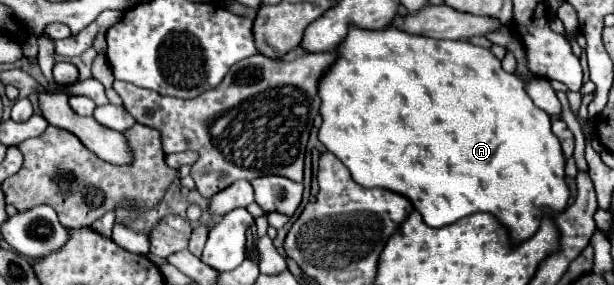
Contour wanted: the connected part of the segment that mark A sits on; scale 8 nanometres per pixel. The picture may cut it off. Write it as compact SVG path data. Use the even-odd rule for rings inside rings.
M350 27L348 37L344 43L336 49L338 59L328 69L328 75L324 81L320 81L320 113L322 113L322 127L318 131L318 139L326 145L330 153L334 153L350 171L352 179L362 187L382 187L394 193L404 195L412 201L412 207L422 215L424 223L428 227L444 227L452 225L458 219L470 215L470 213L490 213L506 227L510 235L510 243L518 245L524 239L532 237L540 225L540 219L544 217L544 209L550 211L552 217L562 213L570 199L570 189L566 183L564 173L564 153L560 147L558 137L550 129L550 115L542 109L538 109L528 93L524 91L524 83L512 75L506 73L500 65L500 61L484 47L476 47L468 41L440 41L440 39L420 39L420 35L404 35L404 31L396 31L396 27L388 27L382 31L364 31L358 27Z

